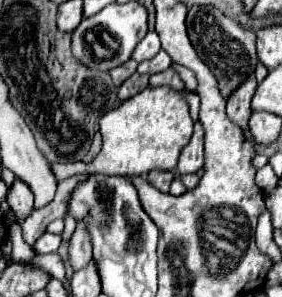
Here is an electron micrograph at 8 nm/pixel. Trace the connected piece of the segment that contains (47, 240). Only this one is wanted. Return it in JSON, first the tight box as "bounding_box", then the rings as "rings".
{"bounding_box":[35,233,61,255],"rings":[[[45,233],[37,239],[35,243],[35,253],[37,255],[43,255],[43,253],[55,253],[61,245],[61,237],[59,235],[53,235],[53,233]]]}

